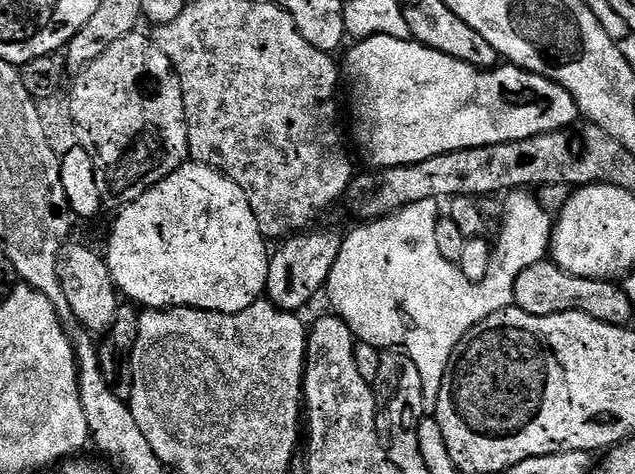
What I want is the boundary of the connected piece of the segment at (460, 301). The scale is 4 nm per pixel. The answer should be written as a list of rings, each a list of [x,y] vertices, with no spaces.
[[[515,190],[505,197],[506,205],[502,208],[502,230],[498,234],[498,242],[493,245],[493,256],[491,264],[488,266],[487,276],[480,282],[474,283],[469,281],[461,272],[459,265],[448,262],[444,258],[444,254],[440,254],[440,246],[436,246],[436,222],[440,219],[439,201],[425,200],[424,202],[416,202],[407,208],[401,208],[398,212],[393,212],[391,216],[384,216],[381,220],[371,220],[363,223],[363,228],[358,228],[355,232],[346,232],[340,254],[336,258],[336,262],[332,266],[332,274],[328,278],[324,289],[324,296],[330,299],[333,315],[339,316],[343,322],[350,327],[350,332],[354,336],[355,341],[364,344],[373,344],[381,346],[383,349],[398,349],[406,353],[412,358],[412,362],[416,362],[416,370],[420,370],[420,382],[424,386],[424,402],[427,409],[437,409],[438,399],[440,398],[440,386],[444,382],[444,374],[448,370],[448,362],[452,358],[452,350],[456,350],[456,346],[468,334],[468,330],[472,330],[480,322],[484,322],[484,318],[488,318],[492,314],[496,314],[501,308],[508,308],[514,304],[514,287],[516,286],[516,278],[520,278],[520,274],[524,274],[524,270],[528,270],[528,266],[536,266],[536,262],[547,259],[550,250],[550,234],[552,231],[551,221],[548,219],[548,213],[542,208],[539,197],[533,196],[530,190]]]

